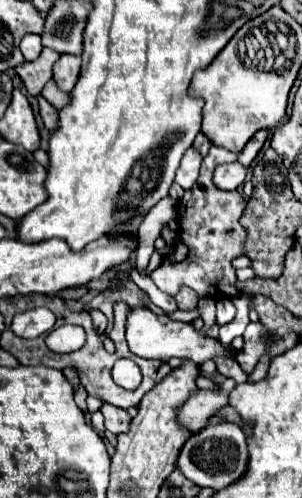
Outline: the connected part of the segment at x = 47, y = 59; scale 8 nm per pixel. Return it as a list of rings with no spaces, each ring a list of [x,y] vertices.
[[[42,48],[40,56],[34,62],[22,62],[16,66],[16,74],[22,78],[28,94],[36,96],[42,86],[52,78],[52,64],[58,60],[58,54],[50,48]]]

